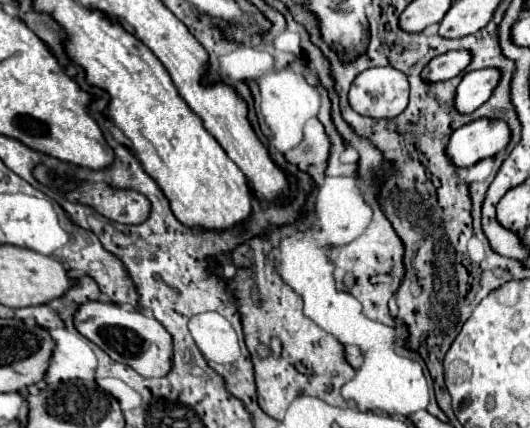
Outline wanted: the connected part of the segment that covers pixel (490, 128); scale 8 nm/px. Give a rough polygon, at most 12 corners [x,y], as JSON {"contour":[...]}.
{"contour":[[480,118],[448,140],[458,168],[496,156],[510,142],[502,120]]}

